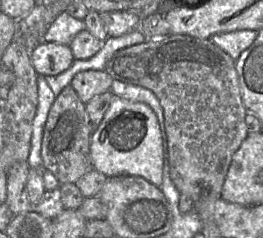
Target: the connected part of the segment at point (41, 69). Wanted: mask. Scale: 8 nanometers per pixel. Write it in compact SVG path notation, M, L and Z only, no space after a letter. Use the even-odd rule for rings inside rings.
M42 41L31 51L31 63L38 75L59 75L69 69L73 62L69 45Z

